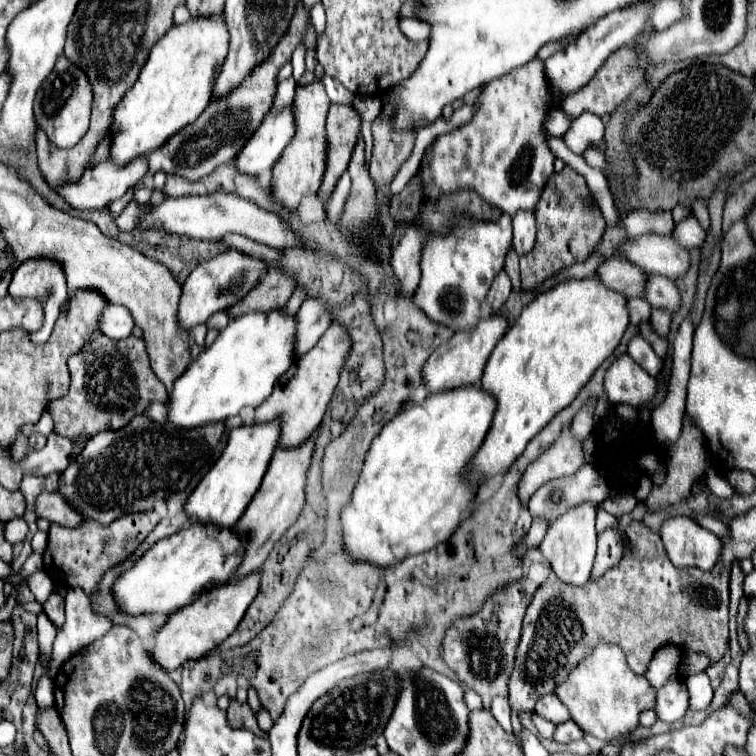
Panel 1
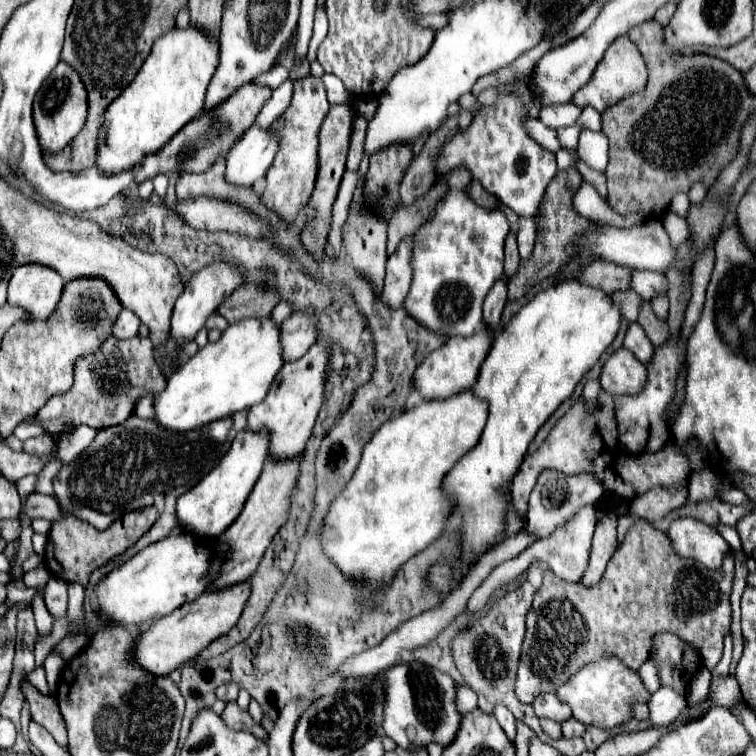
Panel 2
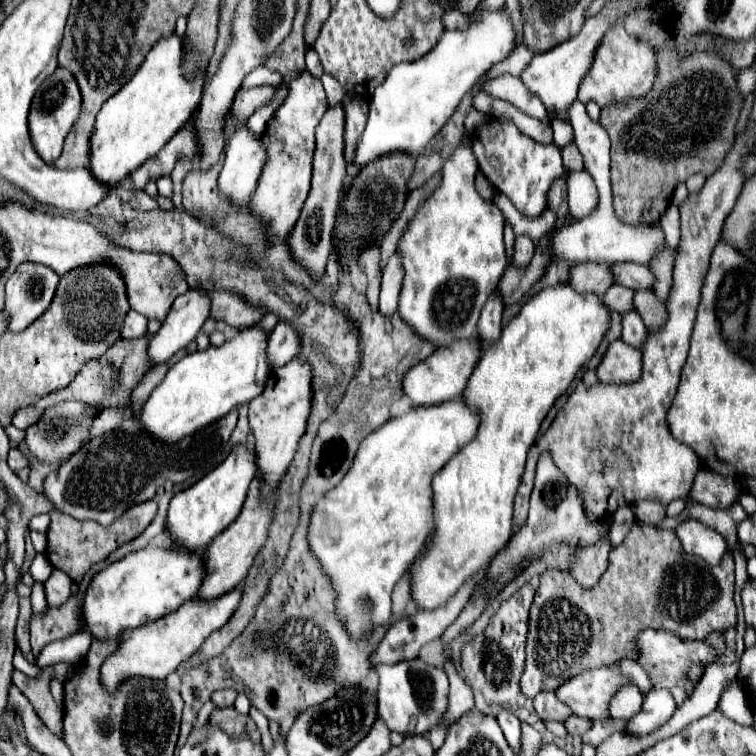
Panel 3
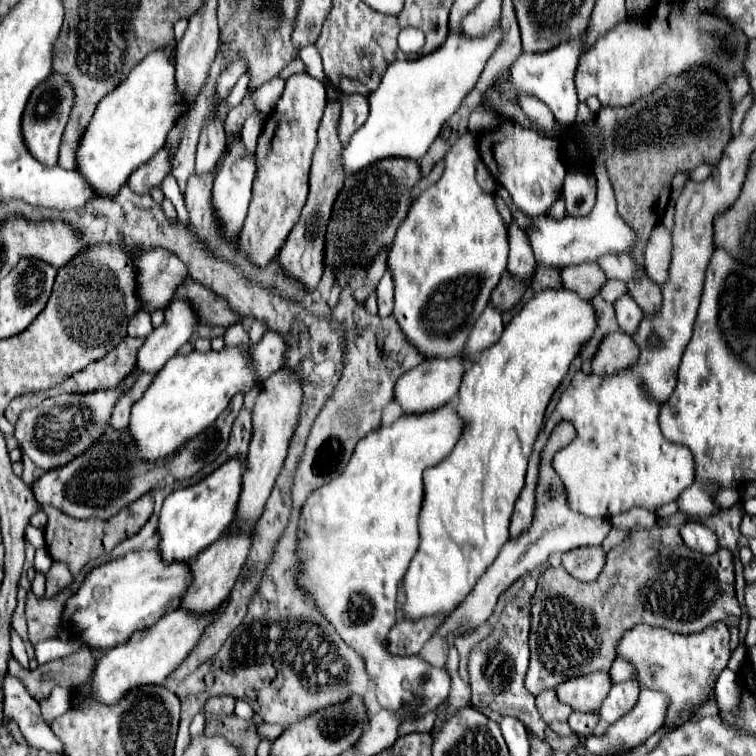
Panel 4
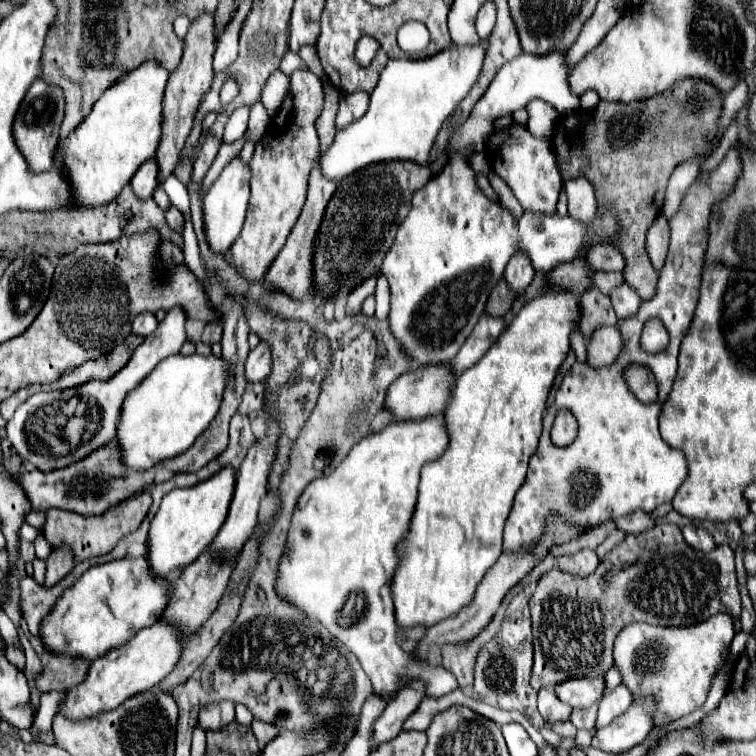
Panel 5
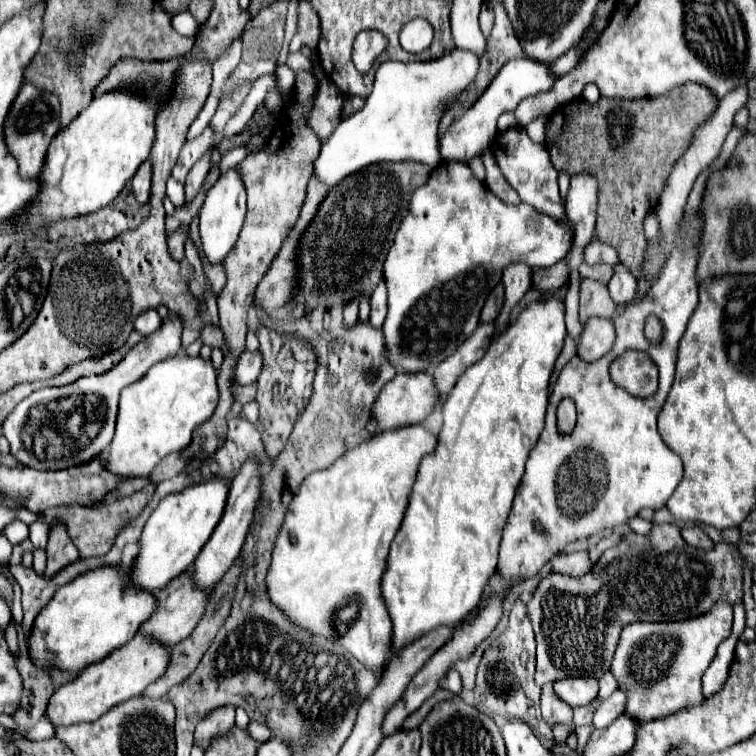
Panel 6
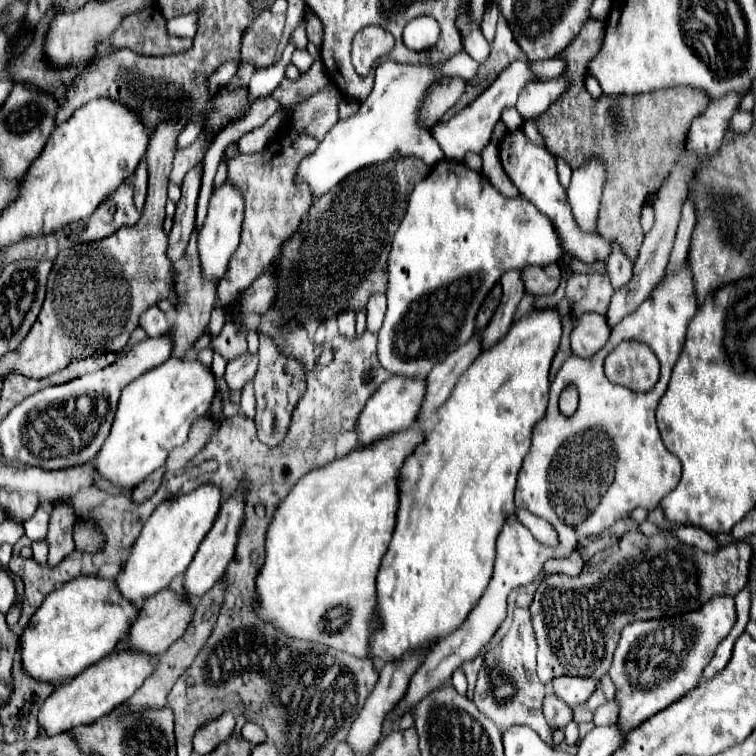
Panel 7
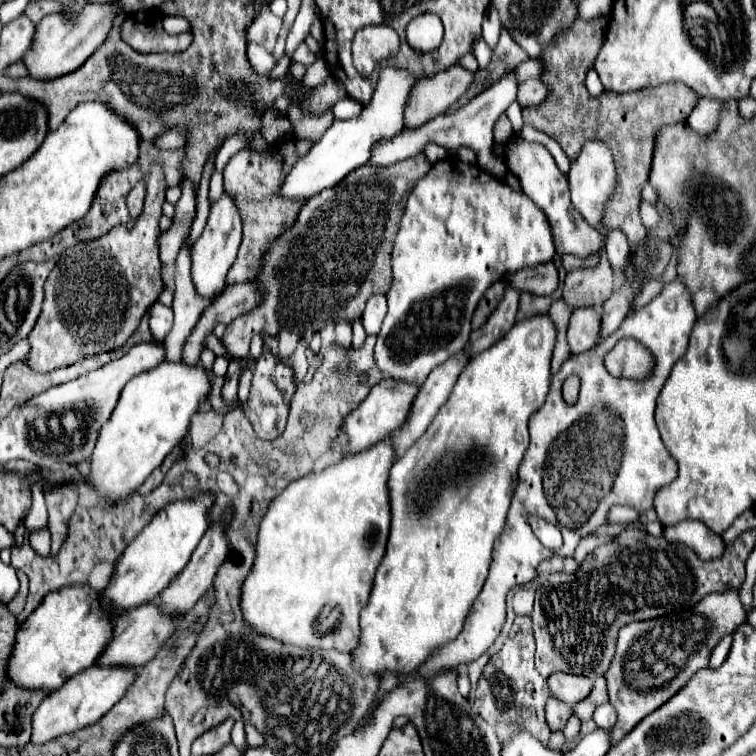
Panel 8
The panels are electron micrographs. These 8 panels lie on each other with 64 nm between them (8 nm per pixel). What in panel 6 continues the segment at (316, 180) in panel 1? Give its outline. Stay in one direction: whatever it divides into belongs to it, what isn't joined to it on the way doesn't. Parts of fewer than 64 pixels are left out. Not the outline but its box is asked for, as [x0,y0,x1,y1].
[184,70,320,460]

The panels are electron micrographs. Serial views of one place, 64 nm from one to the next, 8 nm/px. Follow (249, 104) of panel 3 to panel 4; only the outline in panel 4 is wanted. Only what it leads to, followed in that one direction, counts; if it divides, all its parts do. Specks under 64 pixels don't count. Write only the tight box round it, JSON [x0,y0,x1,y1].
[250,78,284,114]

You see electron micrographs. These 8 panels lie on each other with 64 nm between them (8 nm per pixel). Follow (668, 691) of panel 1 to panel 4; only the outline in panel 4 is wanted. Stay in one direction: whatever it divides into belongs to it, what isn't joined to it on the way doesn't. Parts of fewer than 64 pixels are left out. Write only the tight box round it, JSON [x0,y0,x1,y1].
[584,688,668,754]

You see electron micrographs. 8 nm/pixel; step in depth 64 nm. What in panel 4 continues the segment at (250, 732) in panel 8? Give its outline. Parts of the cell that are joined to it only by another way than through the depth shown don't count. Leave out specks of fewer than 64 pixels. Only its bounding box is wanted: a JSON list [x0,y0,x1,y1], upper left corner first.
[258,724,282,742]

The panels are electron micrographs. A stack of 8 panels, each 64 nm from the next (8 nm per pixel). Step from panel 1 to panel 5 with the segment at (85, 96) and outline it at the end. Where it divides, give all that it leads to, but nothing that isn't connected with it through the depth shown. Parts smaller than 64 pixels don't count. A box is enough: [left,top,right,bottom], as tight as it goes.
[14,80,64,172]

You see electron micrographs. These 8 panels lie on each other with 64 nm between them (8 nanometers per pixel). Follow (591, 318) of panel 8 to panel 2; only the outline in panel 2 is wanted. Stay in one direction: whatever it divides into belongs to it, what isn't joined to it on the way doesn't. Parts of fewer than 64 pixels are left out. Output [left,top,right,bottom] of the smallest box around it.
[600,348,648,396]

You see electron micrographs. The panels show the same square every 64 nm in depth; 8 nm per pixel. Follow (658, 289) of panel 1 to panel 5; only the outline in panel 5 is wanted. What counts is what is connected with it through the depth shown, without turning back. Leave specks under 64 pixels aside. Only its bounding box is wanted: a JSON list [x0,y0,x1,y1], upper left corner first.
[586,246,626,272]

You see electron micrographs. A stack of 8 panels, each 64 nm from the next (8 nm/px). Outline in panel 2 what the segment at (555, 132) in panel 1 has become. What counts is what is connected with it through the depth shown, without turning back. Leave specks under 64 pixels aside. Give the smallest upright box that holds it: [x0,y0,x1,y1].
[540,104,580,131]

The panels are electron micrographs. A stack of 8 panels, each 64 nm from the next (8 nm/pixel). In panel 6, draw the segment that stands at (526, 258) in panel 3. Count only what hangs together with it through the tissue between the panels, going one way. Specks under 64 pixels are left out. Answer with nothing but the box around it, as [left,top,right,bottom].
[496,264,532,332]

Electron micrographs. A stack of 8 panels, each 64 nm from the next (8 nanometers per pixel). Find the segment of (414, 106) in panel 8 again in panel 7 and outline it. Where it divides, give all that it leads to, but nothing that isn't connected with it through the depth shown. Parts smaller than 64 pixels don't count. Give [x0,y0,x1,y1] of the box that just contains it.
[422,80,464,124]

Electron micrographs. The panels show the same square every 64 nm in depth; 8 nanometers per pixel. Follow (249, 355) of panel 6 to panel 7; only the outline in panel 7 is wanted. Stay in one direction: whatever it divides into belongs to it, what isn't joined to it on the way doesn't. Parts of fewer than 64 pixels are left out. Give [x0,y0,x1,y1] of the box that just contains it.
[226,352,258,390]

